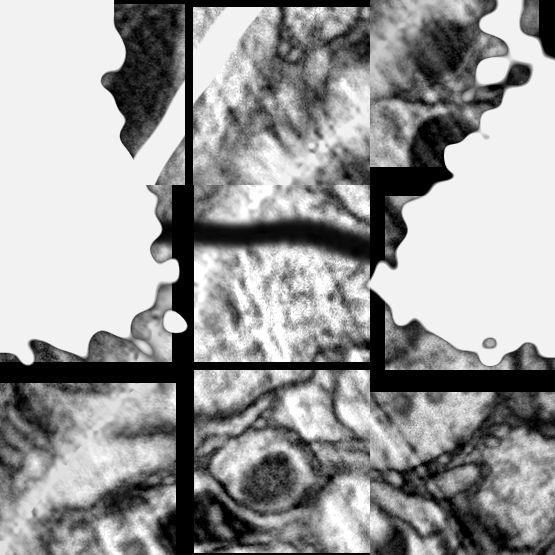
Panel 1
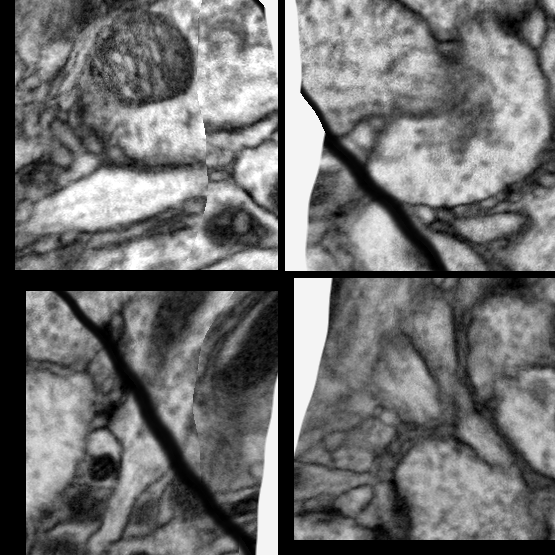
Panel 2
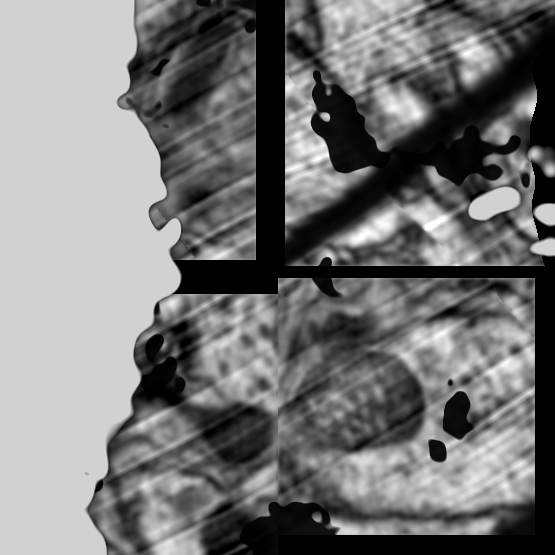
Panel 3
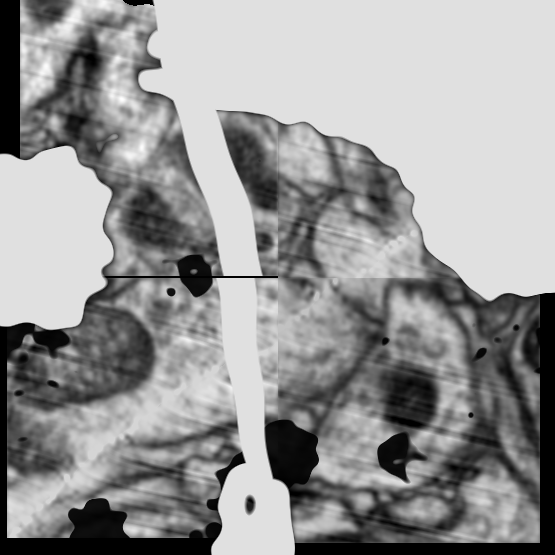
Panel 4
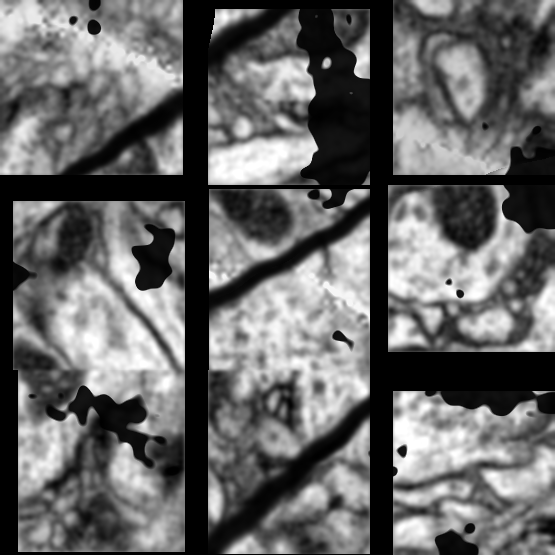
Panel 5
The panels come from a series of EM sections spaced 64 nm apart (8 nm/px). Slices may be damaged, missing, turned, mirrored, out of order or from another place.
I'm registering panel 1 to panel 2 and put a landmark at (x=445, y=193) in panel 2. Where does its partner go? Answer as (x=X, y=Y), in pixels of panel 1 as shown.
(x=404, y=455)

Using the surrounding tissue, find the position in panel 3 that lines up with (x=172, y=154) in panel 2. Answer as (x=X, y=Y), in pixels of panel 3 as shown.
(x=385, y=500)

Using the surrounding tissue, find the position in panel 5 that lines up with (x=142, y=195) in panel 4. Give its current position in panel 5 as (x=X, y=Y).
(x=146, y=30)

